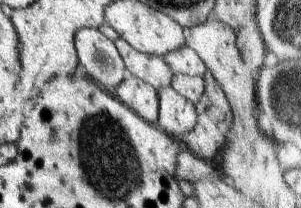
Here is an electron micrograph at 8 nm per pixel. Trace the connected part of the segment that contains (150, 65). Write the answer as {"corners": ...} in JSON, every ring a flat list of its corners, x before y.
{"corners":[[119,38,114,45,124,60,127,72,130,75,145,81,156,89,160,87,170,87,172,85,172,76,170,67,164,61,163,56,148,55,141,51,136,51,124,39]]}

